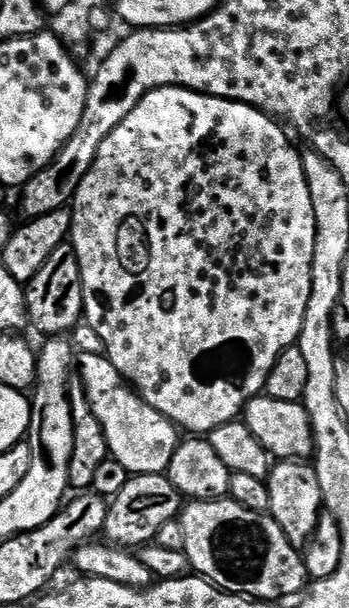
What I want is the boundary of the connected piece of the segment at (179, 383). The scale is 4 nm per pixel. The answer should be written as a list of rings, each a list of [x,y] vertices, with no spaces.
[[[161,87],[144,96],[140,105],[136,105],[136,109],[132,109],[132,113],[128,113],[128,117],[124,117],[124,121],[120,121],[120,125],[116,125],[116,129],[112,129],[108,137],[104,137],[100,145],[100,153],[96,153],[96,161],[92,161],[92,169],[88,169],[88,177],[80,181],[80,189],[76,189],[74,194],[69,242],[80,261],[80,277],[84,289],[85,326],[88,325],[94,330],[95,337],[102,342],[101,350],[110,358],[112,365],[116,365],[116,369],[126,379],[126,382],[142,396],[142,400],[152,405],[152,409],[168,417],[174,422],[175,427],[186,433],[209,433],[215,431],[220,425],[235,422],[245,412],[246,404],[265,392],[268,373],[272,371],[272,365],[276,365],[276,357],[284,353],[284,349],[297,344],[300,329],[304,325],[304,309],[308,309],[308,297],[312,297],[312,253],[316,253],[316,213],[312,213],[312,193],[308,193],[308,181],[299,148],[294,148],[290,144],[289,137],[277,126],[281,127],[266,112],[257,111],[256,108],[249,107],[247,103],[237,103],[215,95],[201,95],[200,92],[191,91],[188,87]]]

